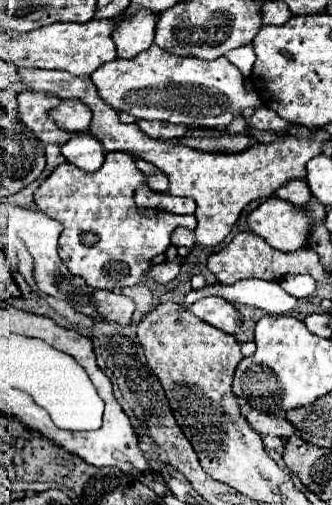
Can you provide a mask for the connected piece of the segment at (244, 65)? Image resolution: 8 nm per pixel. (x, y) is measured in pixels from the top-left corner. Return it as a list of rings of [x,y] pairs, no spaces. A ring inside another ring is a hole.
[[[252,44],[240,46],[240,48],[236,48],[236,50],[229,50],[224,56],[228,58],[246,78],[250,78],[252,66],[254,66],[254,60],[256,60],[256,54],[254,54]]]

